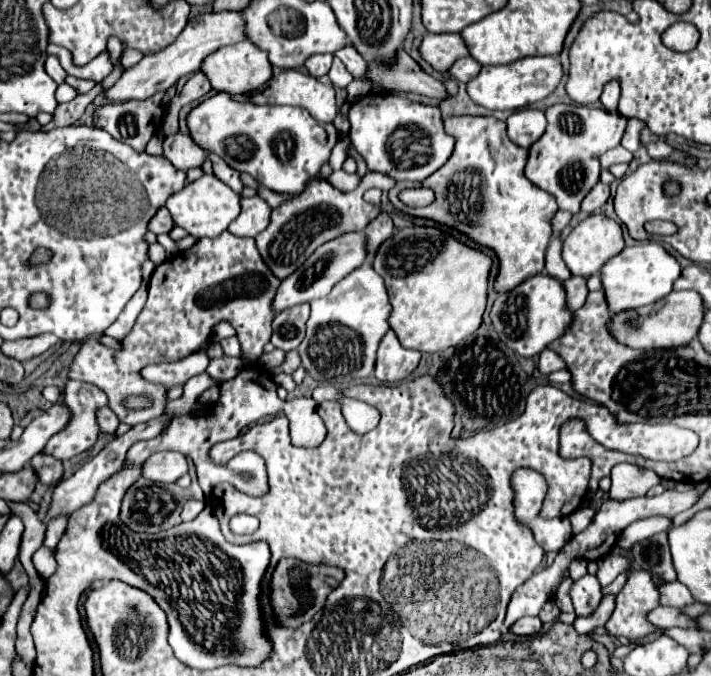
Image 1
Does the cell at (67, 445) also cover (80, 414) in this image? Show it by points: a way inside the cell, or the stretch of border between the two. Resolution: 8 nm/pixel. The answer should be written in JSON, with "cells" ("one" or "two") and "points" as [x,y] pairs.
{"cells":"one","points":[[80,430]]}

